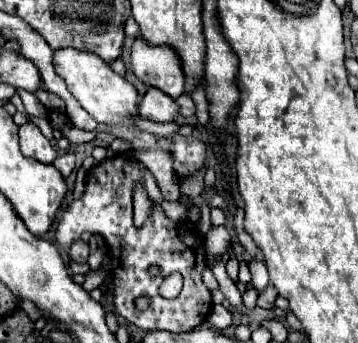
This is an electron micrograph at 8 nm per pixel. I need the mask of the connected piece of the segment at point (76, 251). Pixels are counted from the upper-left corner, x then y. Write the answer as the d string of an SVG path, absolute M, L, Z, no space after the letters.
M79 238L79 240L75 240L75 242L71 244L69 256L71 256L71 260L75 260L75 262L87 262L87 258L89 258L89 246Z

